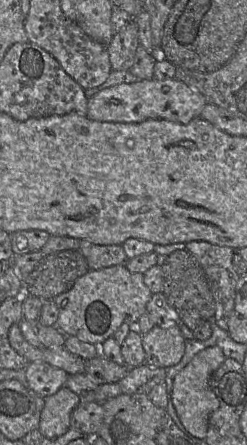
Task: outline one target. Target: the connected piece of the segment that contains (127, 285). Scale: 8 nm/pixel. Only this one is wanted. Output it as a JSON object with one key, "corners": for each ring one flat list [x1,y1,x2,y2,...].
{"corners":[[125,264,90,269,77,279,70,290,54,298,59,309,56,326,65,336,75,336,82,341,101,345,123,323,136,324,140,316,146,313,152,295,144,283,143,274,130,271]]}

